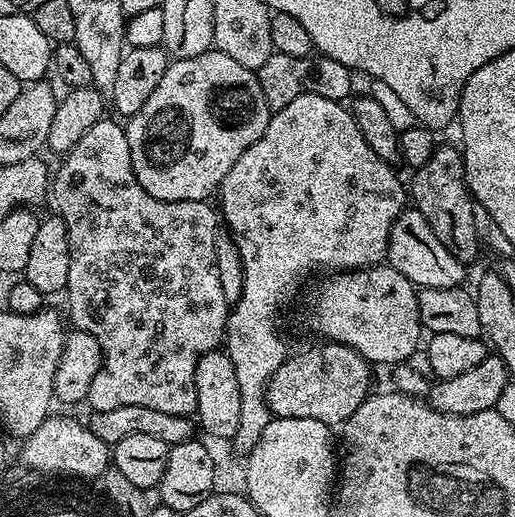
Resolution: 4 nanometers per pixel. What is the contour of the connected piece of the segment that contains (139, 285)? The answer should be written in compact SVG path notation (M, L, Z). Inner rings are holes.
M104 119L93 123L81 139L62 158L59 170L53 173L53 201L58 216L62 217L65 227L69 231L69 239L72 245L69 247L69 263L73 266L73 289L75 285L75 301L67 305L67 311L71 315L70 324L74 328L85 331L101 343L103 352L103 366L93 375L93 383L87 392L86 404L92 405L95 413L101 411L114 411L116 407L150 407L152 411L165 411L165 415L181 415L191 417L197 407L197 387L195 386L195 372L197 363L201 355L211 353L214 349L220 348L224 344L227 332L227 315L229 312L229 297L227 301L227 289L219 285L219 253L215 250L215 232L221 229L221 217L214 204L207 201L162 201L153 199L141 183L137 183L137 175L133 171L133 159L129 151L129 139L127 130L118 120L110 121ZM83 201L111 201L103 209L103 217L111 221L116 217L117 220L127 220L127 225L91 225L99 217L99 213L89 206L83 205Z

